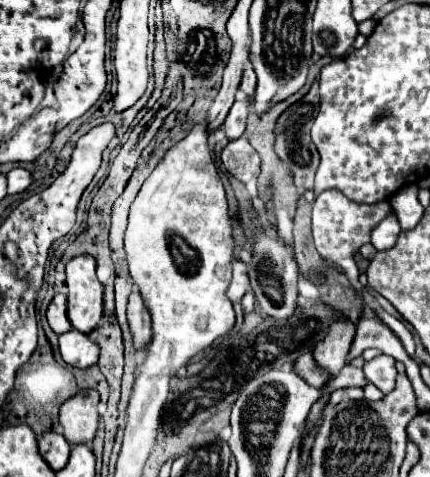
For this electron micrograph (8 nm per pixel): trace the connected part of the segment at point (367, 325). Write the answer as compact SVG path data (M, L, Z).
M363 310L359 314L359 320L357 320L357 334L355 334L355 340L353 340L353 346L349 350L349 356L347 356L347 364L361 356L367 348L379 348L383 354L389 354L393 356L395 360L399 362L407 362L409 356L401 344L401 340L389 330L389 326L385 326L377 314L373 314L371 310Z

